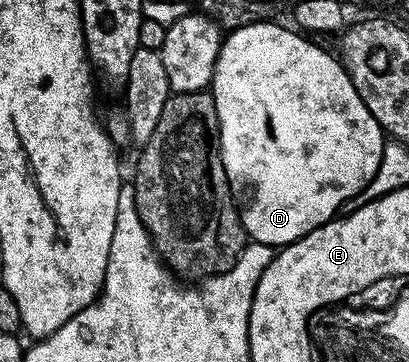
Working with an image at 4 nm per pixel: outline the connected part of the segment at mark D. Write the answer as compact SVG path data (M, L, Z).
M261 22L254 26L242 26L238 30L227 33L220 41L218 62L214 66L214 78L210 91L214 98L214 106L218 110L220 123L220 157L222 166L226 170L228 184L232 188L232 195L236 207L240 210L240 221L244 223L244 231L257 244L270 244L283 246L293 244L298 238L310 234L318 226L327 224L341 211L347 200L359 197L364 188L378 174L378 166L382 162L382 150L386 143L386 133L380 124L366 110L366 102L358 98L358 90L354 90L354 82L350 82L348 71L335 55L332 56L324 48L311 44L307 35L293 30L291 27L283 28L280 22Z

